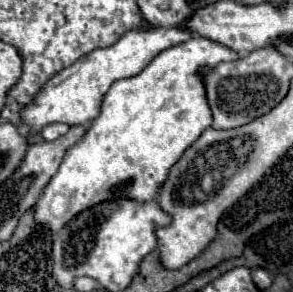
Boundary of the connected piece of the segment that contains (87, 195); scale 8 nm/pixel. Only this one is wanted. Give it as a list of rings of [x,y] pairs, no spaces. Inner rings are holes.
[[[194,36],[180,46],[162,50],[140,74],[114,82],[102,100],[100,116],[94,118],[84,136],[66,150],[58,172],[42,190],[32,210],[34,220],[56,234],[64,228],[64,224],[72,222],[80,212],[96,204],[118,198],[130,198],[140,204],[154,200],[156,188],[160,188],[164,176],[168,176],[168,168],[172,168],[172,164],[176,164],[176,160],[184,154],[184,148],[188,148],[188,144],[192,144],[192,140],[196,140],[196,136],[212,124],[212,112],[204,96],[204,82],[198,76],[198,68],[238,58],[240,56],[230,48],[220,48],[220,44],[212,44],[212,40]]]

